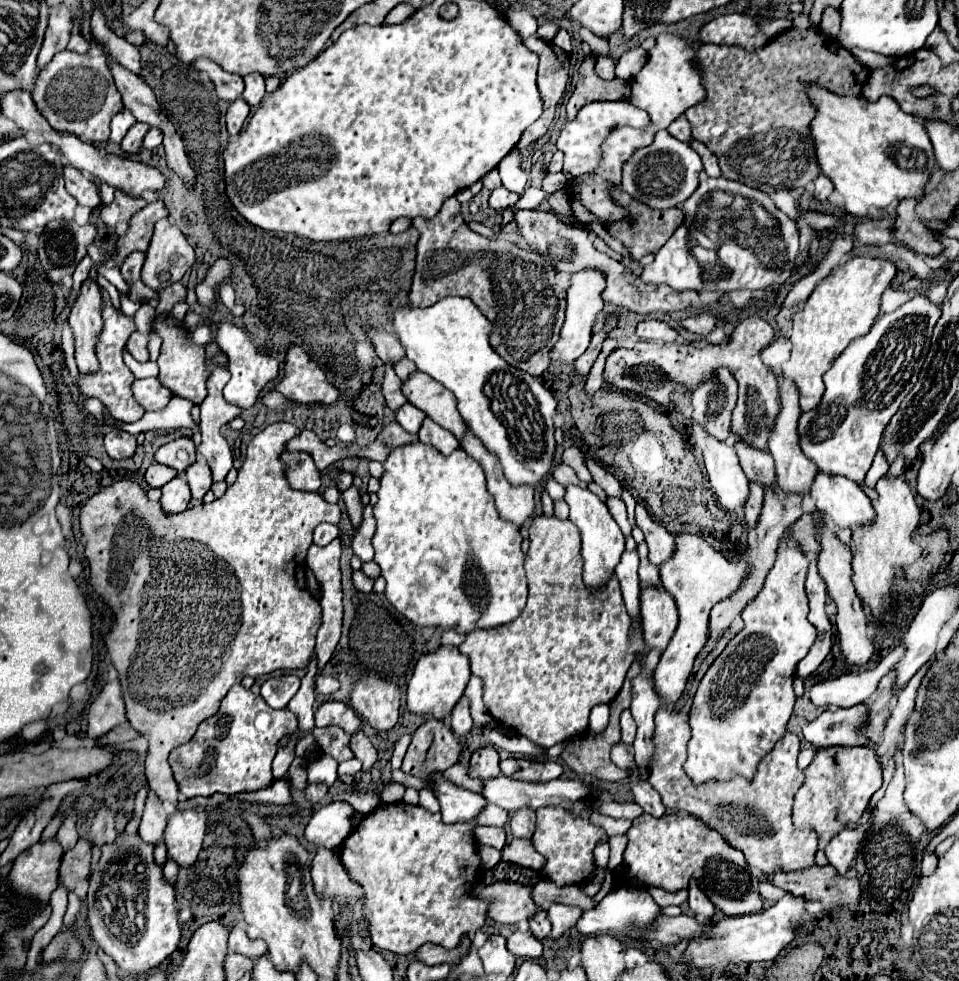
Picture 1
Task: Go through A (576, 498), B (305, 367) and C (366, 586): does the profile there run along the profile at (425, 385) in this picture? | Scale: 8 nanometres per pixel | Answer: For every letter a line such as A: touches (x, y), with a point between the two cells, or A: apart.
A: apart
B: apart
C: apart

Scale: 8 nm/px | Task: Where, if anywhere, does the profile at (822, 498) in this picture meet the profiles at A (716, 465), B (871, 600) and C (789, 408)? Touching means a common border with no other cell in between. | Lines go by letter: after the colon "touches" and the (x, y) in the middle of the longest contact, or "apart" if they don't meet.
A: apart
B: touches (871, 523)
C: touches (812, 482)

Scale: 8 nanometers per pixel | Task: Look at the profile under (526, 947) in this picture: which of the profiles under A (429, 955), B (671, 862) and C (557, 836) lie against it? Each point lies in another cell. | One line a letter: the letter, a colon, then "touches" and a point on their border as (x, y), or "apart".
A: apart
B: apart
C: apart

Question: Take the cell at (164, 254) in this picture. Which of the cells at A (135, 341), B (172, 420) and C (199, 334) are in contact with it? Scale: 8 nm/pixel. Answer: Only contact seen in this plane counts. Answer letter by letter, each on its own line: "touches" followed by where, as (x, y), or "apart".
A: apart
B: apart
C: apart

